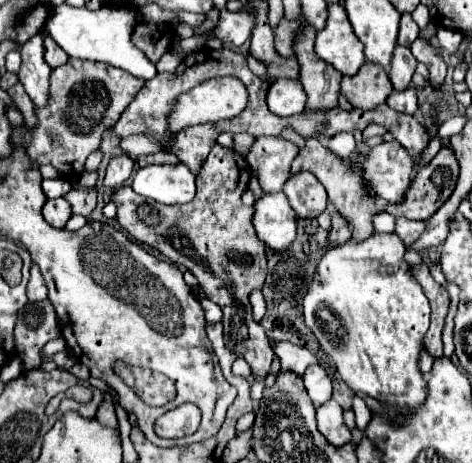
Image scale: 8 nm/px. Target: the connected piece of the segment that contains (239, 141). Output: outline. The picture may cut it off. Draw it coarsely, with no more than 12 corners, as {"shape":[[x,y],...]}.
{"shape":[[248,133],[234,135],[234,148],[248,154],[254,144],[254,136]]}

